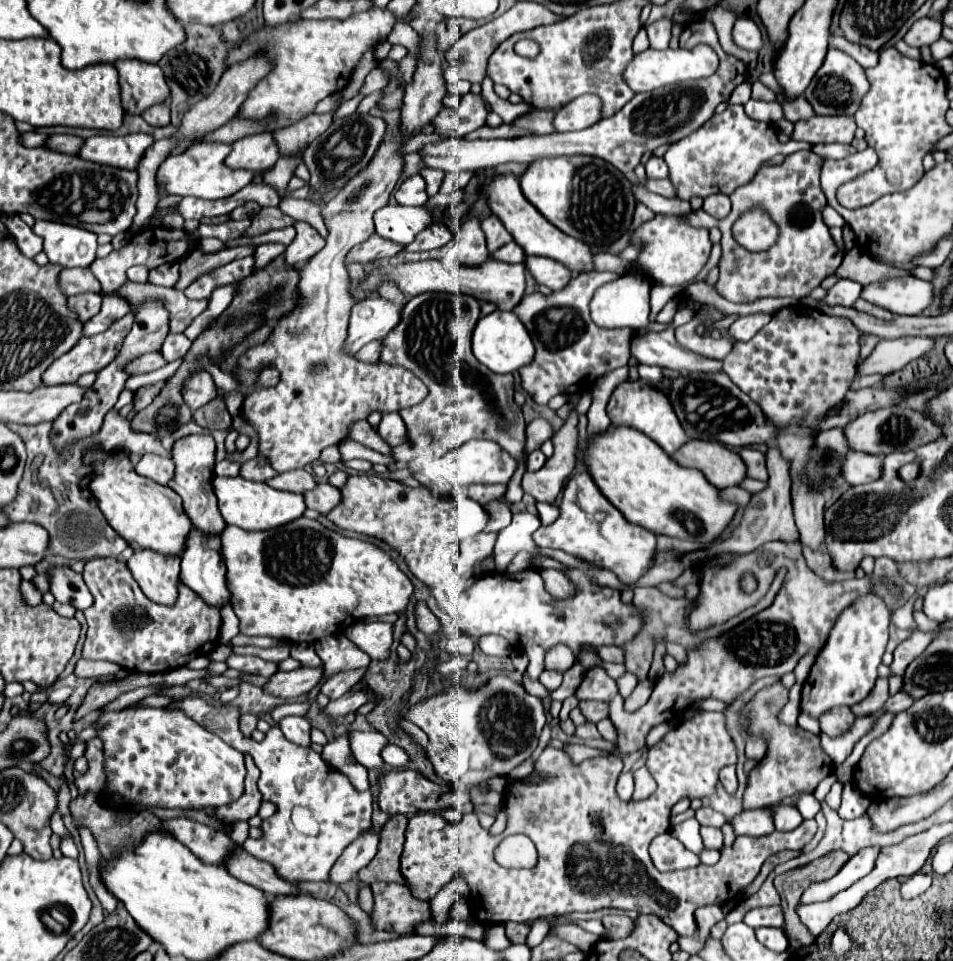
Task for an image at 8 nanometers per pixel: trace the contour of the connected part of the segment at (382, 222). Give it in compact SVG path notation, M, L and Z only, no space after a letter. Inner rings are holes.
M383 206L375 212L375 232L401 246L407 246L419 232L433 224L431 208L427 206Z

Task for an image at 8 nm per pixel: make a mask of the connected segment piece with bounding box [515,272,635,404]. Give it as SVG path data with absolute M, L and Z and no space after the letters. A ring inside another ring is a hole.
M583 272L575 276L565 290L551 292L549 296L533 292L525 296L515 308L517 318L525 324L525 328L529 328L531 340L535 344L533 364L519 370L521 388L537 404L547 404L557 394L583 392L583 388L593 384L593 378L603 376L611 368L627 364L629 338L631 334L635 334L635 330L605 330L599 328L589 316L589 300L595 290L615 278L619 276L615 276L613 272Z

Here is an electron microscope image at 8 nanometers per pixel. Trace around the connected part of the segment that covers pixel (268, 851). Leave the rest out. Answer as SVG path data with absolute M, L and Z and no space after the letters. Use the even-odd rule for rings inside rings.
M189 696L189 698L175 700L165 708L185 712L191 720L195 720L209 732L223 738L233 748L241 750L243 754L251 754L257 768L261 770L259 792L263 800L273 802L277 806L277 812L261 824L263 836L257 840L247 838L243 848L251 856L273 864L277 874L289 884L297 886L299 882L305 882L305 880L315 880L315 882L325 880L325 876L329 876L329 868L337 862L341 852L355 838L371 830L371 812L373 812L371 790L365 790L365 792L355 790L349 778L333 770L313 748L301 748L299 744L289 742L279 730L279 726L273 726L267 732L263 742L255 742L253 738L247 738L239 730L241 712L235 706L229 706L229 704L213 706L213 704L207 704L199 696ZM297 806L309 810L315 822L315 830L311 834L297 830L293 824L291 812Z

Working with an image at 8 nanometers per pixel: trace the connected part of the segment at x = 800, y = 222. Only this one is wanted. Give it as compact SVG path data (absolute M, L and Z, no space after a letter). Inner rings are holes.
M811 150L789 154L781 164L763 166L749 184L739 186L731 194L733 208L727 218L715 220L713 216L703 214L703 210L679 216L683 222L695 228L721 228L723 254L719 260L719 282L715 284L715 288L723 298L733 304L755 302L759 298L803 298L813 288L817 288L825 276L833 274L839 268L839 264L843 262L843 254L839 248L835 248L829 228L821 218L821 210L827 204L819 186L821 164L823 158L819 158ZM755 204L765 208L781 230L777 244L765 252L749 252L731 236L733 222Z

